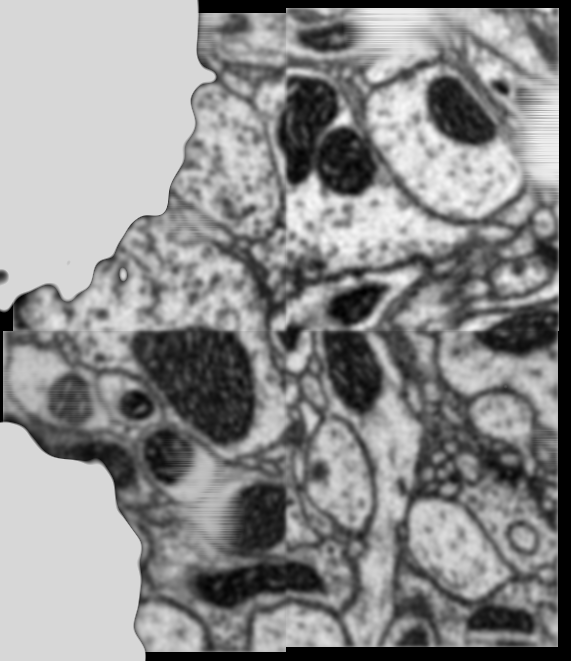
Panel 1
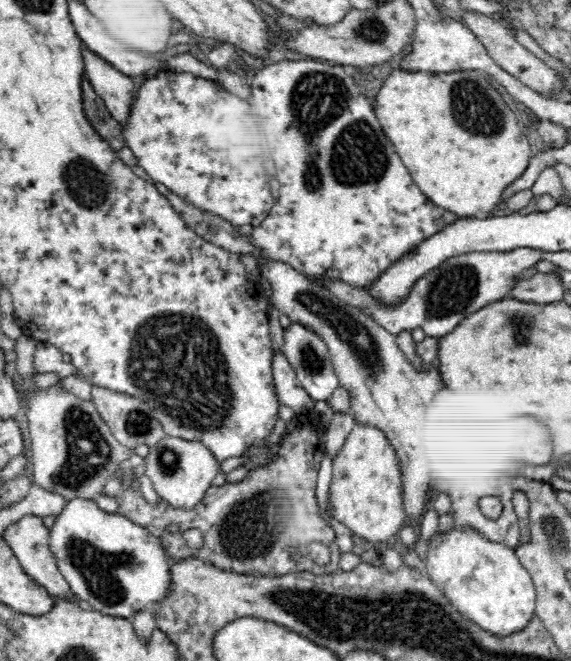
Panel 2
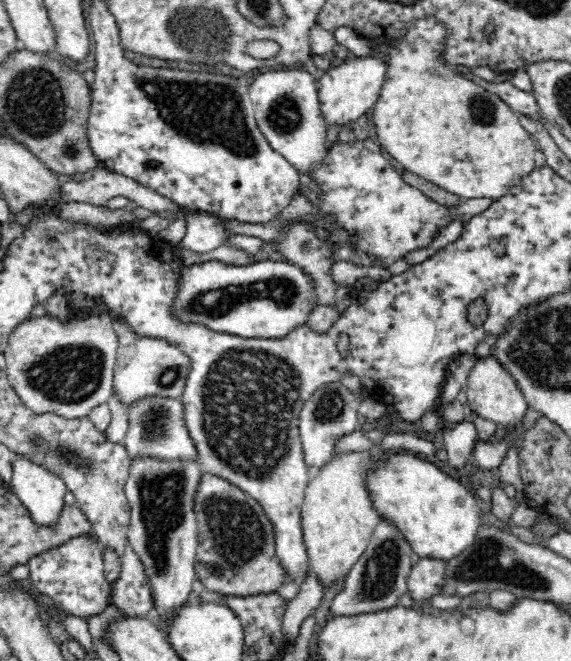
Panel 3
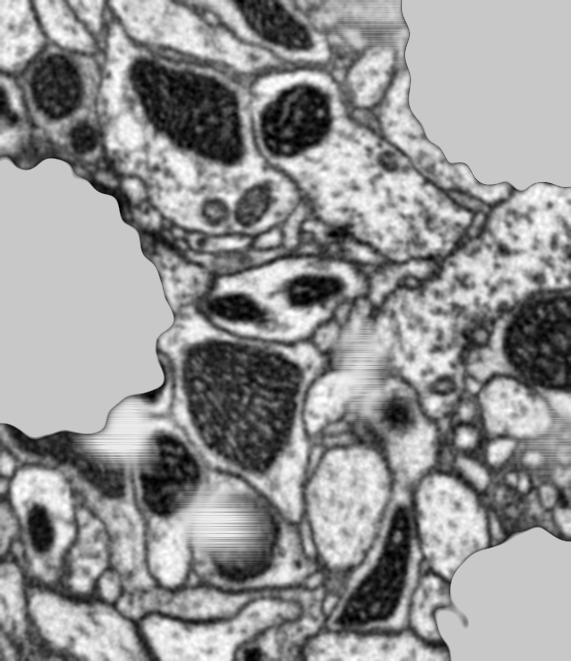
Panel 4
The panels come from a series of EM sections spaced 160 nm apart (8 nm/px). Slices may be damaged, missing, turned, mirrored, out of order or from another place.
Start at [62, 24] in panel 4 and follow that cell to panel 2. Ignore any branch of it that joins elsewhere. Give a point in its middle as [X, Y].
[117, 90]

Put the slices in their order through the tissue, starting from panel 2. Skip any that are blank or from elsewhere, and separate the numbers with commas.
2, 1, 4, 3

